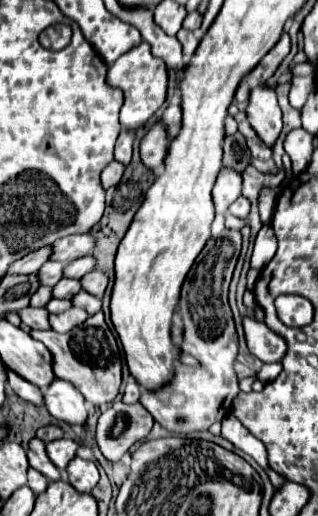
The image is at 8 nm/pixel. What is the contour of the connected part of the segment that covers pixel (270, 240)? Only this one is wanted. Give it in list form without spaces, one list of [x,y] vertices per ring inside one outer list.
[[[265,224],[255,238],[251,258],[273,258],[275,250],[277,250],[277,238],[273,234],[273,228],[269,224]]]

